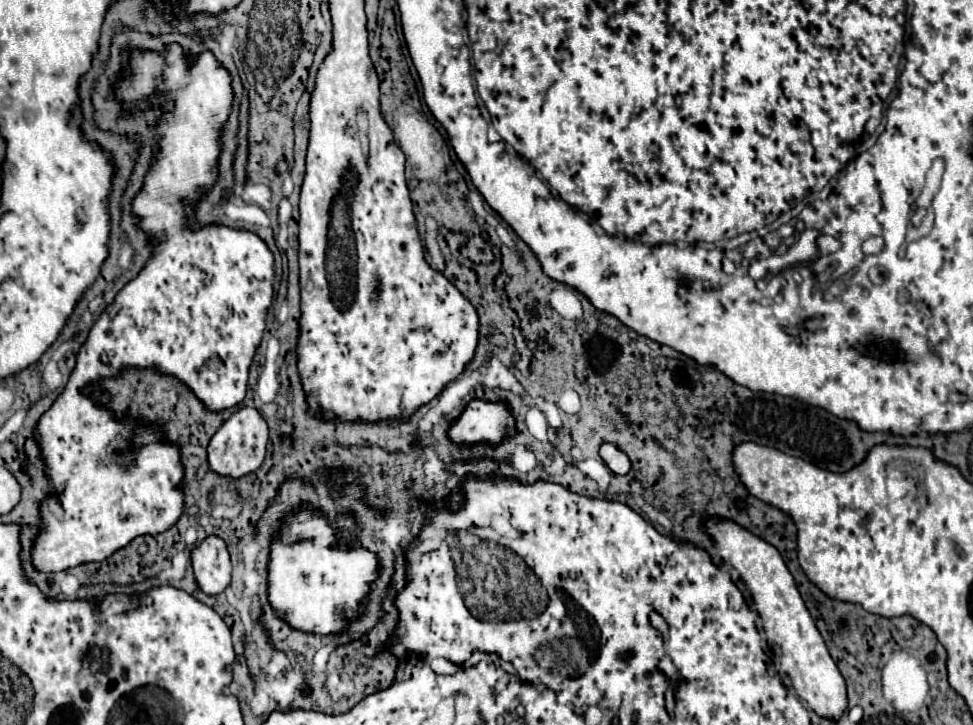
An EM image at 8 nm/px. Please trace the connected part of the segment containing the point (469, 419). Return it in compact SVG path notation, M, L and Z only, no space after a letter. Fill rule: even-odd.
M471 400L465 412L451 424L449 438L457 444L489 442L499 444L507 434L515 434L515 420L505 404Z

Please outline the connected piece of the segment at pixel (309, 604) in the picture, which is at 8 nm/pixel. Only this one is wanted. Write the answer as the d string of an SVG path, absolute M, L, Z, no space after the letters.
M303 508L287 520L283 532L289 532L289 540L277 540L271 550L271 606L297 630L313 634L341 632L345 628L345 618L349 620L357 614L359 602L365 598L369 584L377 576L377 556L359 546L331 548L333 542L355 534L353 518L341 516L335 524L327 524L321 514L315 514L311 508Z

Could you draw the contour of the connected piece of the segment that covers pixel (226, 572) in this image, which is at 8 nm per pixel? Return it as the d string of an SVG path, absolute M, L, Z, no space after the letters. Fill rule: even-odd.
M209 536L193 550L193 570L205 594L221 594L231 582L231 560L221 538Z

